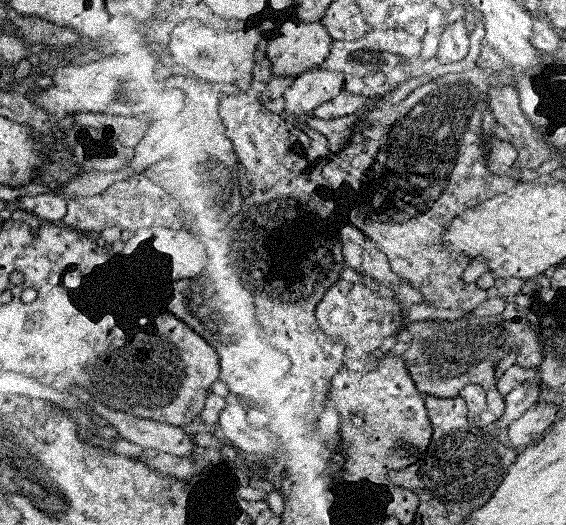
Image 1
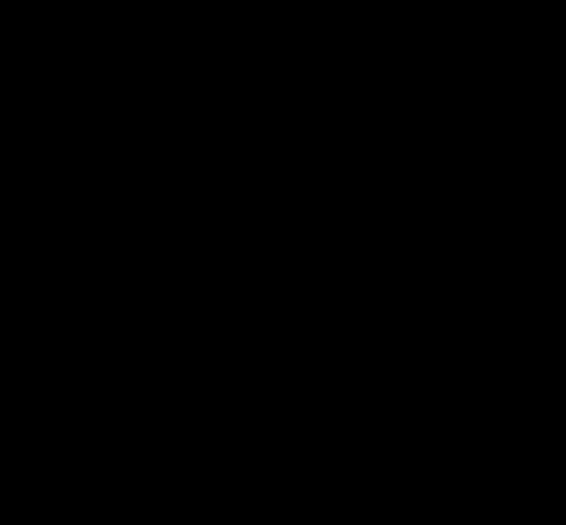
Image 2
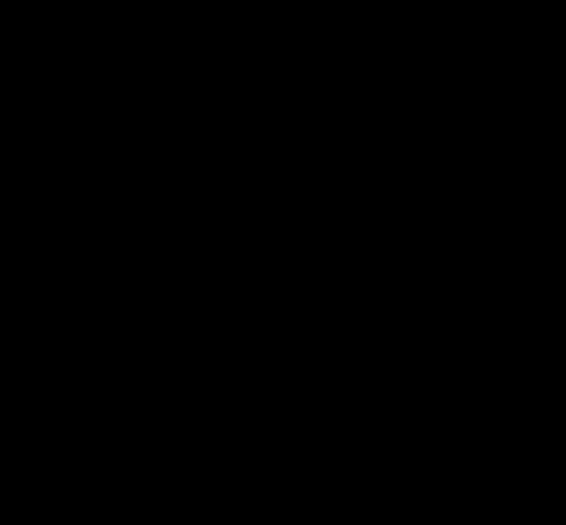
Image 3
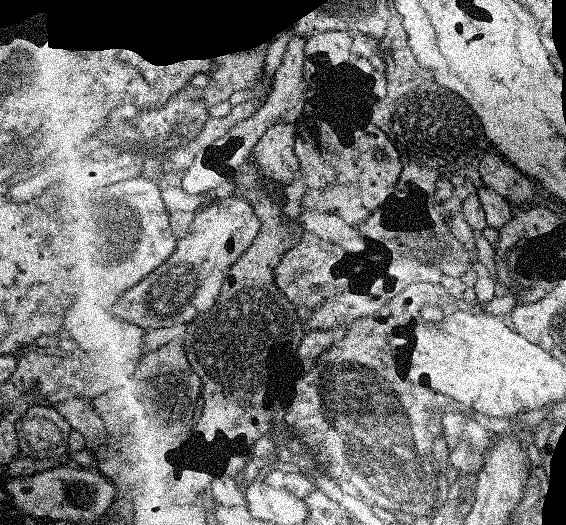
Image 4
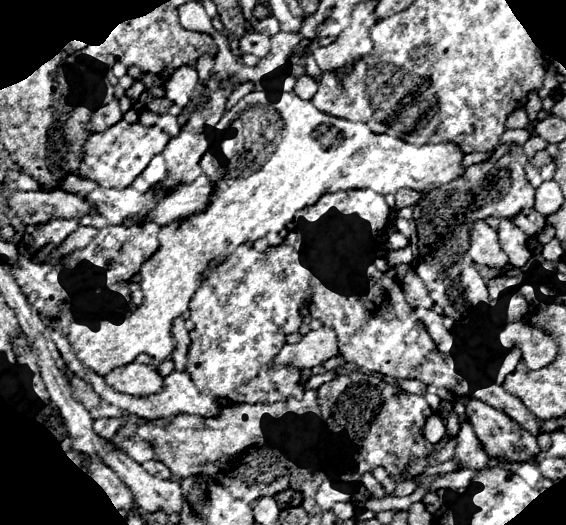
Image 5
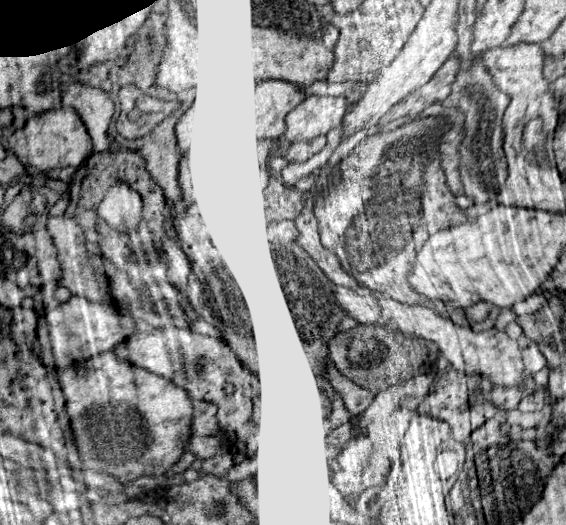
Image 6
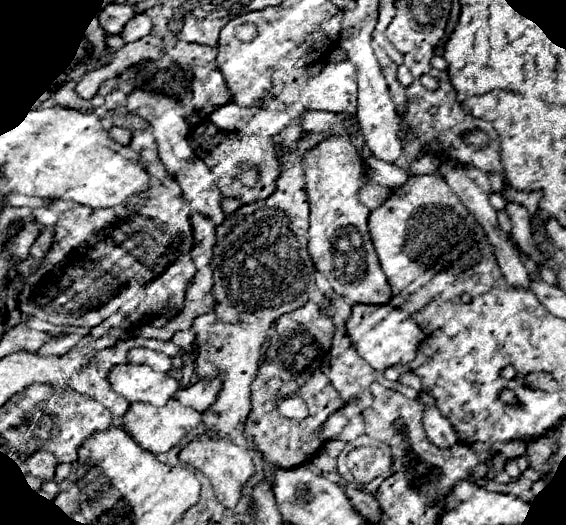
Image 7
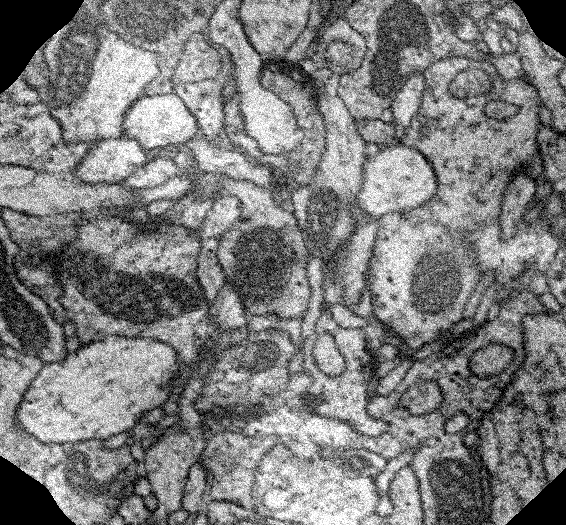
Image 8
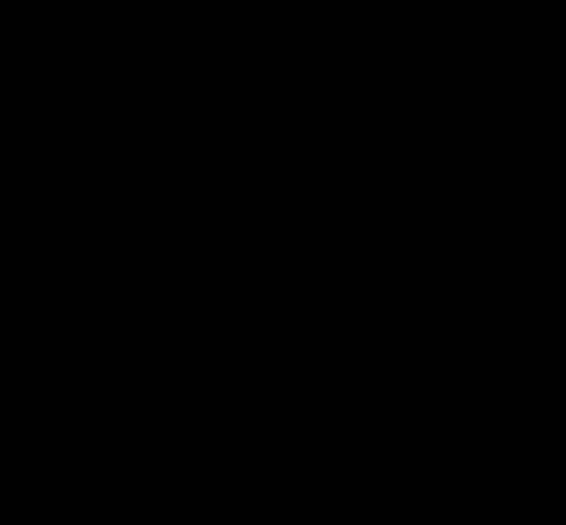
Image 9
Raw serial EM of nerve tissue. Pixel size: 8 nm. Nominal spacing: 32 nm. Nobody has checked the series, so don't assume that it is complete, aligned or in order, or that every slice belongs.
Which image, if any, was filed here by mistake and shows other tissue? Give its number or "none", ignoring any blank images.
5

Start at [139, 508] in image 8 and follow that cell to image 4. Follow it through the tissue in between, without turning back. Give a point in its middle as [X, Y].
[499, 212]

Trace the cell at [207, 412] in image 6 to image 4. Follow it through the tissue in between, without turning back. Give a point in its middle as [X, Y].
[180, 221]

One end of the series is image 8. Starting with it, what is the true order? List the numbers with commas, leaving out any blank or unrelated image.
8, 6, 7, 4, 1

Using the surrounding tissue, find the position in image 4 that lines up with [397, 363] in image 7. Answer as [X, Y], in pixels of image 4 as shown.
[72, 332]

